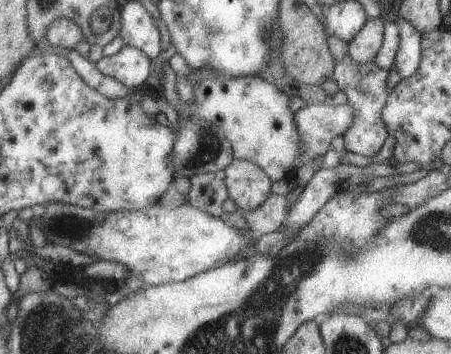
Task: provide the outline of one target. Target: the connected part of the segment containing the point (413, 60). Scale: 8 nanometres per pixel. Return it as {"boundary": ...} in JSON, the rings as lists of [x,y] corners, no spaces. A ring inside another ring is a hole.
{"boundary":[[[399,16],[397,23],[400,28],[401,44],[393,67],[399,71],[399,74],[404,79],[411,76],[419,66],[420,58],[422,57],[422,32],[419,32],[411,22],[401,18],[401,16]]]}

